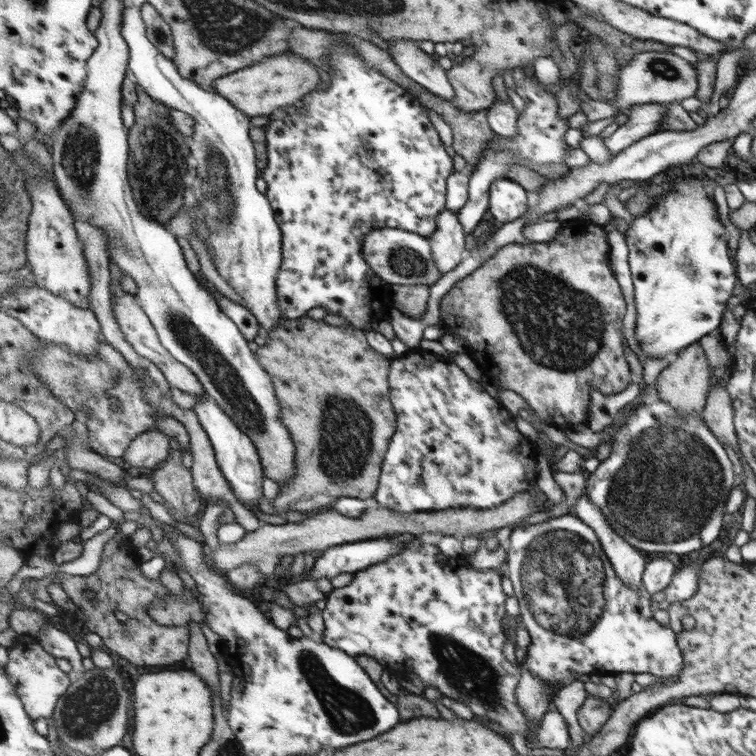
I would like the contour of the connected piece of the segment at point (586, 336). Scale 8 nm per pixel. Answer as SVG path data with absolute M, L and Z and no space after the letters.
M578 218L578 222L562 223L556 234L550 238L550 242L532 243L529 241L528 244L506 244L506 246L502 246L502 248L499 248L496 251L496 254L493 254L488 260L486 260L486 262L483 262L476 270L474 270L474 272L472 272L472 274L456 281L454 286L452 286L452 289L442 297L442 301L440 301L439 305L439 325L442 327L444 332L447 334L458 334L458 336L462 336L462 342L466 344L467 354L479 364L481 372L488 378L496 380L500 389L512 389L516 391L518 396L522 396L522 398L524 398L524 402L530 406L530 410L532 410L532 414L536 416L536 420L538 422L547 423L550 418L554 418L554 416L558 414L558 416L566 418L566 422L570 422L570 424L580 424L580 422L584 422L584 420L586 420L586 416L588 416L588 412L590 412L590 391L592 391L592 387L596 387L596 389L604 395L610 395L618 394L618 392L626 390L626 388L634 382L634 380L630 378L630 366L628 366L628 362L626 362L626 354L624 354L624 338L622 338L622 328L620 328L620 326L622 326L622 318L625 318L624 312L626 312L626 302L624 302L624 295L622 294L619 282L616 280L614 274L612 274L612 268L610 268L610 258L608 258L610 246L608 246L608 242L606 242L606 232L602 230L602 226L598 226L598 238L596 238L594 230L592 230L592 236L590 236L590 228L586 228L586 226L588 226L588 222L584 222L584 218L582 218L582 224L580 224L580 218Z

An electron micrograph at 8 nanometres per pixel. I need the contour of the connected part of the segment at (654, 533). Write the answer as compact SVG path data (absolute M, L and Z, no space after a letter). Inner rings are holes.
M653 399L646 404L638 407L630 412L627 421L622 424L620 430L615 434L611 441L611 453L608 458L602 461L596 470L590 475L585 482L586 494L592 500L592 503L600 509L600 513L604 516L608 525L614 530L626 543L633 548L643 552L643 554L651 554L652 552L672 552L673 554L688 554L702 549L702 546L709 546L712 540L718 538L718 532L722 528L722 510L724 510L724 502L727 502L731 496L732 487L734 487L734 470L732 470L732 462L722 446L722 442L710 432L708 424L704 422L703 414L696 415L680 415L676 412L676 408L672 408L667 401Z

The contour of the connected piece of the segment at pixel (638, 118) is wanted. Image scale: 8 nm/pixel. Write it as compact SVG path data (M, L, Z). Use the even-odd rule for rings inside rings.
M655 103L638 104L630 111L630 118L627 122L619 125L611 136L602 139L608 152L612 155L617 155L620 151L630 147L631 144L658 132L664 123L667 106Z

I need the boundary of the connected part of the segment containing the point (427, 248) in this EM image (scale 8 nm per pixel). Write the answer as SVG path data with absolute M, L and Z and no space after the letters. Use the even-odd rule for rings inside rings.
M388 227L376 229L366 236L363 250L368 266L376 272L376 276L390 285L424 284L434 288L443 278L443 273L436 265L429 238L419 233Z

